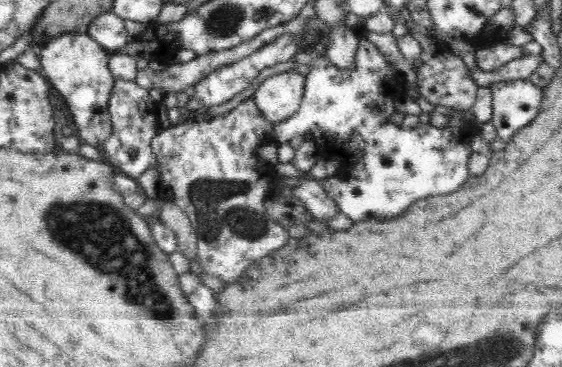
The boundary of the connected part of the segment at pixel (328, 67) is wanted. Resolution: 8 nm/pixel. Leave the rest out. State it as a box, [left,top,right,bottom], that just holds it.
[272,38,470,222]

